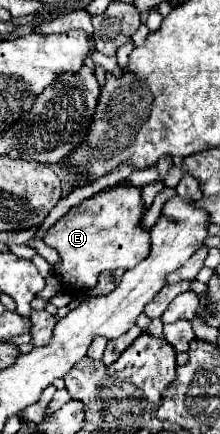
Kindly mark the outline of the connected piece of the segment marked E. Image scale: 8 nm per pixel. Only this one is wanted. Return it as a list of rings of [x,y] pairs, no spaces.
[[[129,182],[97,192],[85,198],[79,206],[73,206],[61,216],[45,234],[45,244],[55,248],[61,256],[61,264],[55,266],[57,278],[69,290],[89,290],[97,284],[97,276],[103,270],[135,268],[139,260],[151,252],[151,232],[143,228],[145,202],[141,188]]]

